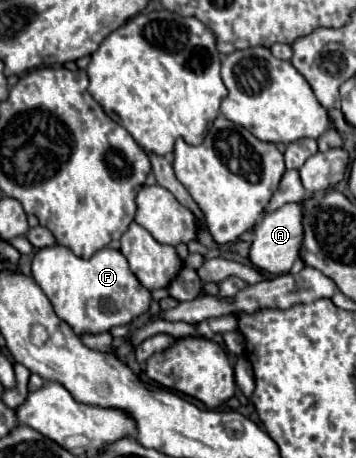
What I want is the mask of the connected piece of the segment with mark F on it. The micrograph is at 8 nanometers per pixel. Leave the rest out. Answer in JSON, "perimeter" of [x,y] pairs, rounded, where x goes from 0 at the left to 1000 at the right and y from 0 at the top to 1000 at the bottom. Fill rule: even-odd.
{"perimeter":[[[149,535],[149,539],[110,544],[98,552],[98,561],[93,561],[93,609],[104,614],[104,622],[121,631],[121,640],[143,657],[143,666],[149,666],[154,683],[166,688],[166,697],[194,705],[199,718],[216,731],[289,727],[289,723],[306,723],[323,710],[357,710],[368,697],[402,688],[419,675],[419,662],[424,662],[424,635],[407,631],[385,614],[385,605],[368,596],[362,574],[340,557],[340,548],[306,544],[306,539],[278,544],[250,566],[216,561],[194,539],[177,539],[177,535]]]}

